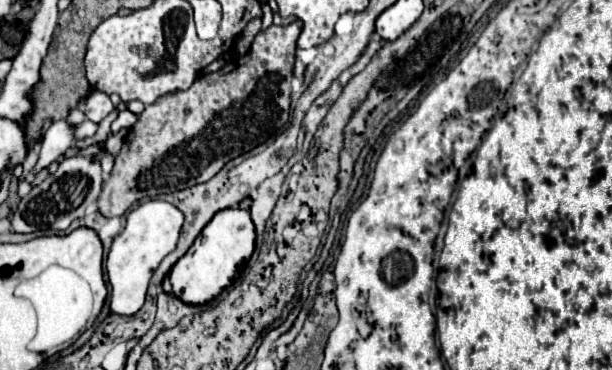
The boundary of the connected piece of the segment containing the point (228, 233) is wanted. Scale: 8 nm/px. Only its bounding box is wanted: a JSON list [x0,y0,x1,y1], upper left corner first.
[171,206,255,304]

